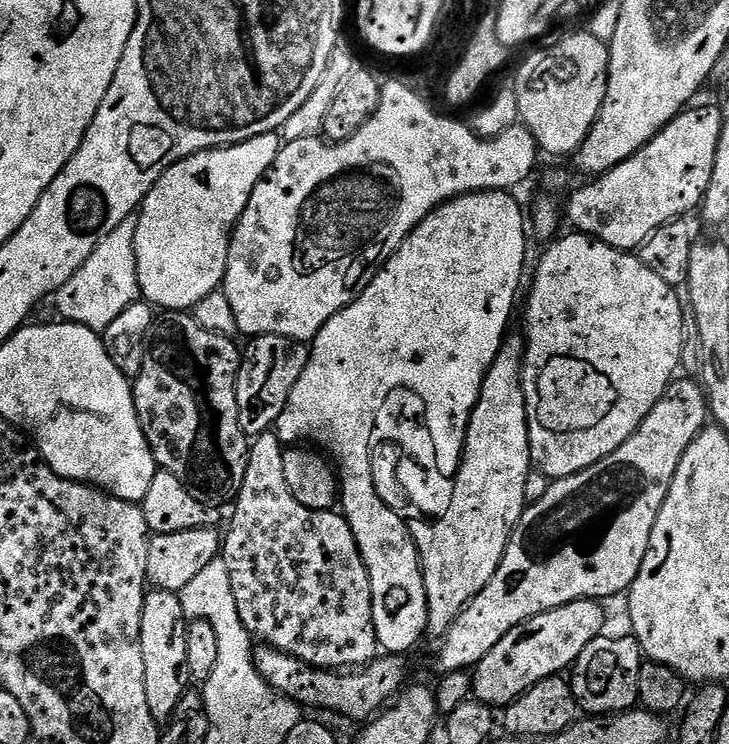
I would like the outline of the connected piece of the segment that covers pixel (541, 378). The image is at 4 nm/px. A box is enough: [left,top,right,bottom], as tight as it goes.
[524,234,685,480]

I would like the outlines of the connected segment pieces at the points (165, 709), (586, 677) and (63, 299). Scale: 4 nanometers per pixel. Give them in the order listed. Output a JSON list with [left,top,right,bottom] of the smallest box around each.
[[142,590,190,722],[570,634,642,716],[54,215,141,334]]

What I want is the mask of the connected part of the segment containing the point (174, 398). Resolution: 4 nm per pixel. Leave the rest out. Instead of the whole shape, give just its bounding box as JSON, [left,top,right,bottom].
[133,310,250,506]

